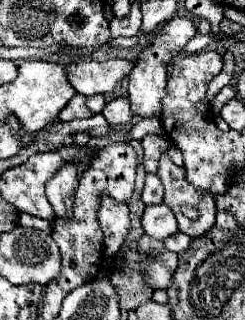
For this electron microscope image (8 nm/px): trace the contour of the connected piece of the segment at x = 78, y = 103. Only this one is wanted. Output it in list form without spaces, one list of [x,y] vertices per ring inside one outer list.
[[[77,95],[73,97],[67,107],[59,113],[59,119],[61,121],[73,121],[73,119],[85,119],[85,117],[91,117],[93,113],[89,111],[89,107],[85,105],[85,97],[83,95]]]

